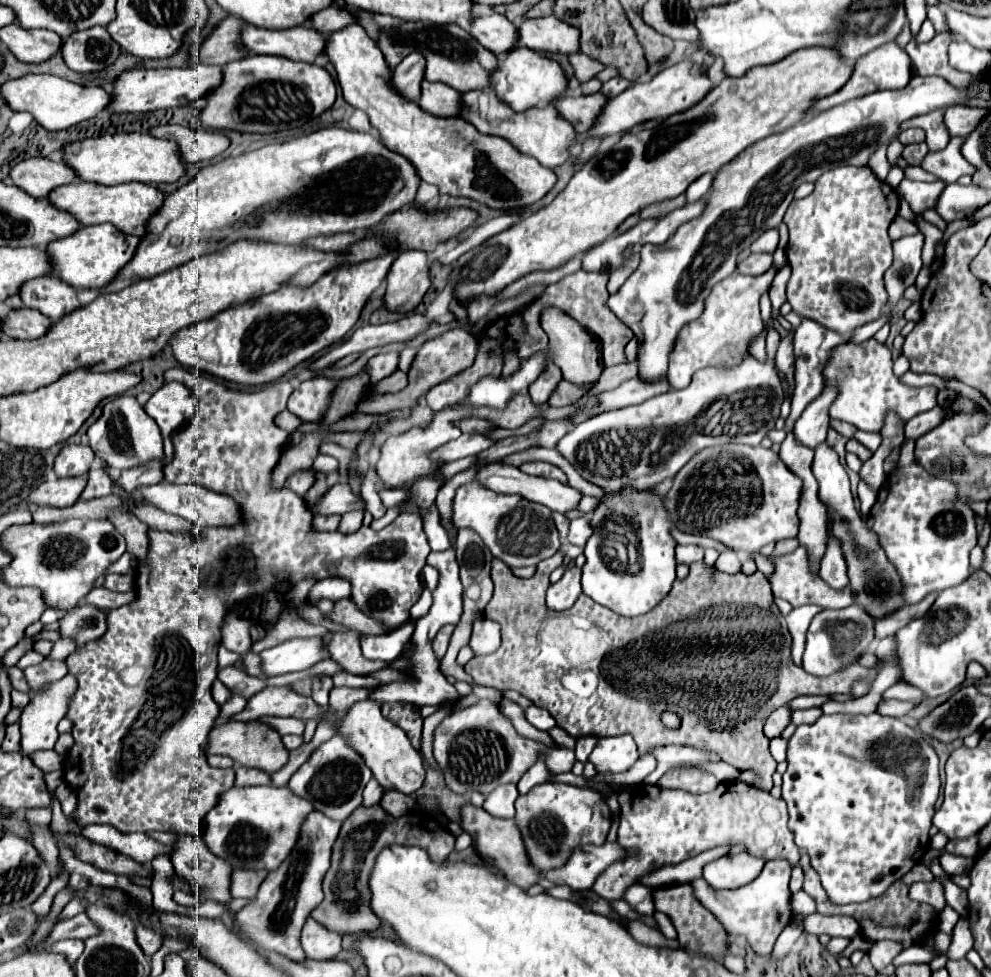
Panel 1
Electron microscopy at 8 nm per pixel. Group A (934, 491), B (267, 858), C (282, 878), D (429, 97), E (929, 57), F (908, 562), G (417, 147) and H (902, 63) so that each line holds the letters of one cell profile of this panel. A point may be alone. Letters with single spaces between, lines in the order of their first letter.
A F
B
C
D
E
G
H

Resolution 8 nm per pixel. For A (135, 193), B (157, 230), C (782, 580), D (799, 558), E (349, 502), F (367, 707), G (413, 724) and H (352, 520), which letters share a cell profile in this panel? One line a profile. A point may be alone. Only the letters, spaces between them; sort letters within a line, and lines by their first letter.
A
B
C D
E
F
G
H

